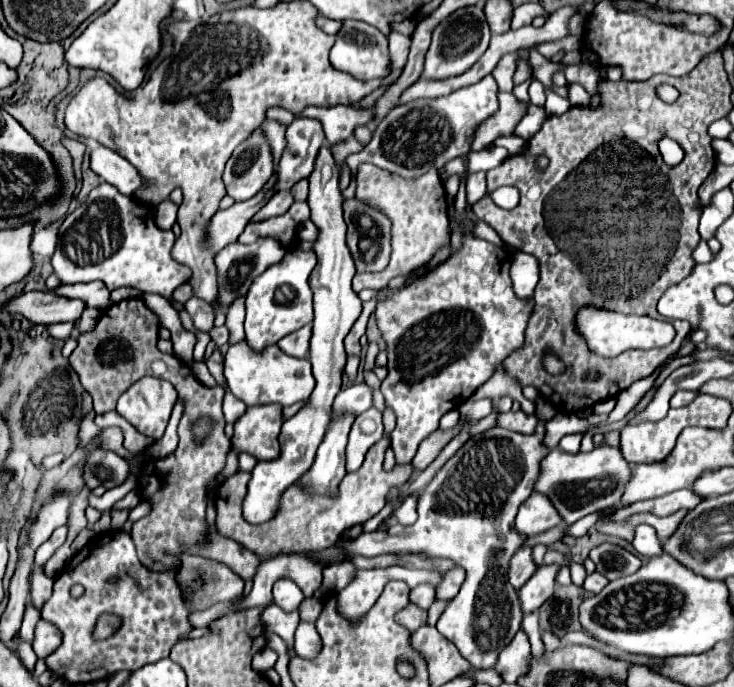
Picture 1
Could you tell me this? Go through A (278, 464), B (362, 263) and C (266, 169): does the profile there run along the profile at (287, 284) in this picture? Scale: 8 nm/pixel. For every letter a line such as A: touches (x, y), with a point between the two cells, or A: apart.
A: touches (310, 286)
B: apart
C: apart

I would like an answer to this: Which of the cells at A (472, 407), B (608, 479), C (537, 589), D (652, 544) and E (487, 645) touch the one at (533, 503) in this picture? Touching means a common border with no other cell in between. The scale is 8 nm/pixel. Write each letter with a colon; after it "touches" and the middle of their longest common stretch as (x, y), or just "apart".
A: apart
B: touches (551, 502)
C: apart
D: apart
E: touches (515, 517)

